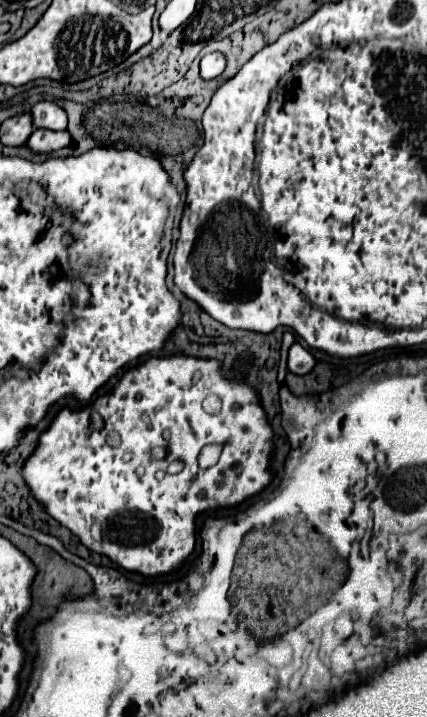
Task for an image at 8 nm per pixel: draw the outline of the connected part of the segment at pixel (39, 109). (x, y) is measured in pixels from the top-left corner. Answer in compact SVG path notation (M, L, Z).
M38 102L32 108L32 120L34 120L34 128L54 128L54 132L58 130L66 130L66 112L62 108L58 108L54 102Z

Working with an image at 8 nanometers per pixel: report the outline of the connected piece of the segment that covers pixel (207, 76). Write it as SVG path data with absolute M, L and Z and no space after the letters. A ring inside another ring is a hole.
M220 52L206 54L200 62L200 76L204 80L214 80L216 76L220 76L224 72L224 66L226 66L224 54L220 54Z

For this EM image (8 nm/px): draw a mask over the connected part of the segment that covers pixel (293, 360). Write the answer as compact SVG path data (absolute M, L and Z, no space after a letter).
M294 344L290 348L290 356L288 356L288 370L292 374L304 376L314 368L314 356L300 344Z

